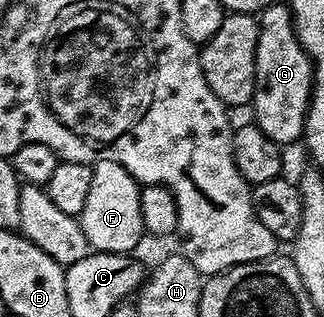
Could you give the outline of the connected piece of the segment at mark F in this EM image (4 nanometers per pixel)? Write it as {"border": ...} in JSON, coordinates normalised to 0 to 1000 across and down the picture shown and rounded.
{"border":[[[302,505],[287,521],[281,603],[244,688],[278,789],[302,798],[407,801],[441,751],[441,691],[429,666],[435,596],[423,571],[364,508]]]}

